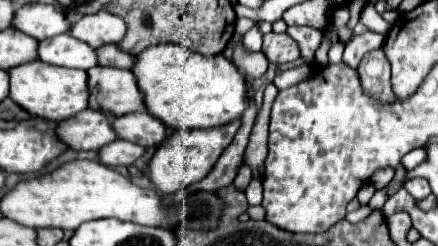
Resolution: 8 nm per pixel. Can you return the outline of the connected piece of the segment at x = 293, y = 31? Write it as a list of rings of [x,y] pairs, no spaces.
[[[292,26],[288,27],[286,33],[299,44],[299,50],[301,50],[301,56],[305,58],[305,62],[315,64],[313,54],[319,46],[319,30],[313,26]]]

